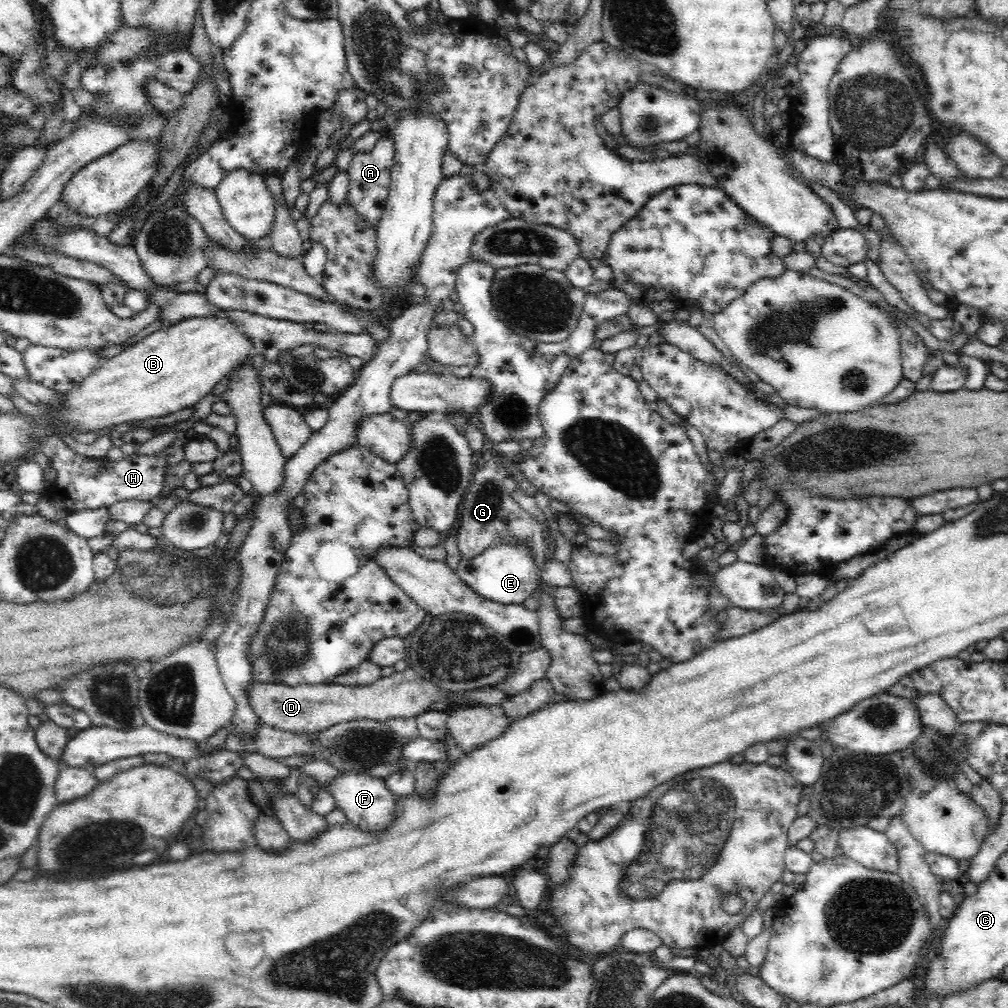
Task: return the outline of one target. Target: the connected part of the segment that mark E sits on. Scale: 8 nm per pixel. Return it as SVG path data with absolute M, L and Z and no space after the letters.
M524 545L488 548L484 554L474 556L470 562L461 562L457 576L480 599L504 606L524 605L524 602L535 594L538 586L538 569L534 566L534 561L530 559Z

